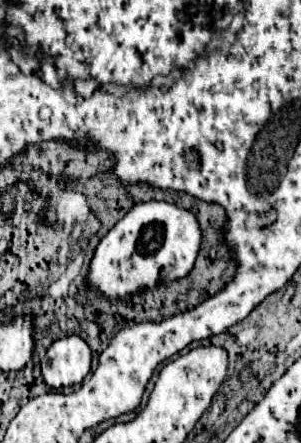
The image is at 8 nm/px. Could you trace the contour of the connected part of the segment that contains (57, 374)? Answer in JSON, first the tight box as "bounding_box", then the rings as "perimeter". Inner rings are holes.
{"bounding_box":[41,335,91,389],"perimeter":[[[79,335],[57,339],[41,361],[45,383],[51,389],[77,385],[89,373],[91,349]]]}

